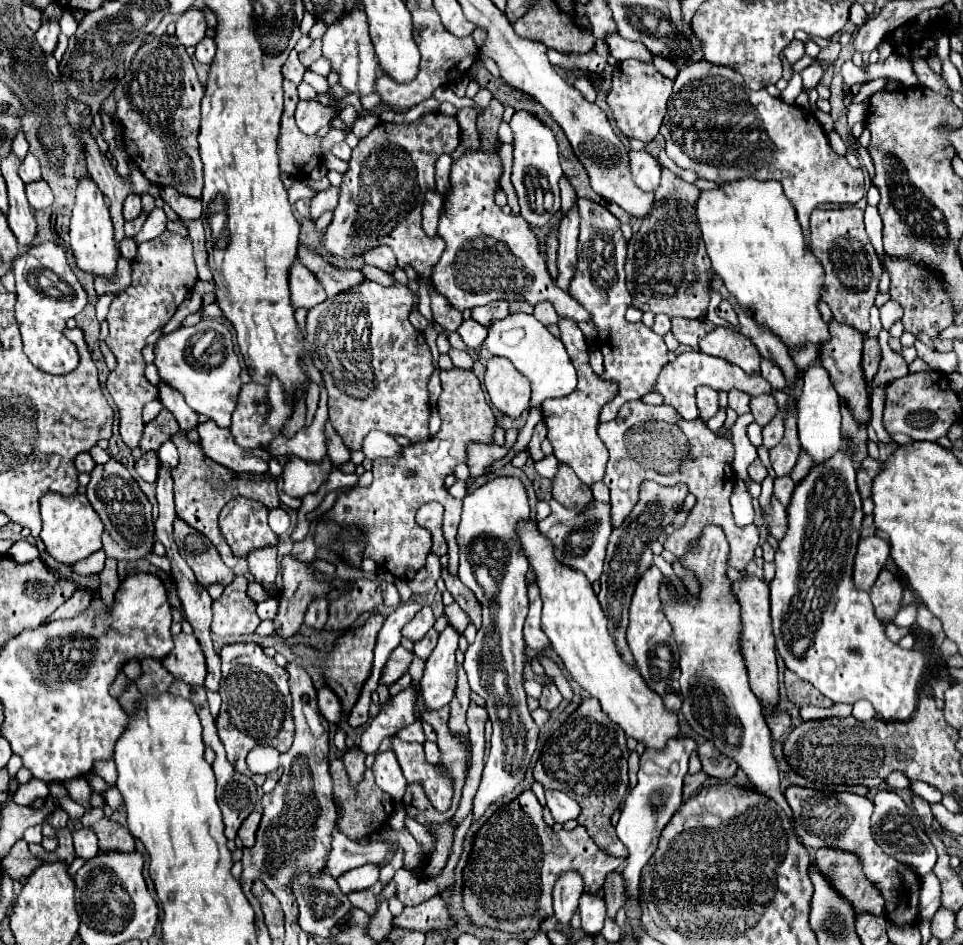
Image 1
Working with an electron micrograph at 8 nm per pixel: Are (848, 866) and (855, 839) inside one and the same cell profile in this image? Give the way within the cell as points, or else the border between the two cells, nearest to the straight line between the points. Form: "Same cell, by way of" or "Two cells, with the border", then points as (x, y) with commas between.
Two cells, with the border (812, 851), (830, 848), (852, 853), (860, 861), (862, 871), (867, 877), (869, 884), (872, 884), (880, 891)

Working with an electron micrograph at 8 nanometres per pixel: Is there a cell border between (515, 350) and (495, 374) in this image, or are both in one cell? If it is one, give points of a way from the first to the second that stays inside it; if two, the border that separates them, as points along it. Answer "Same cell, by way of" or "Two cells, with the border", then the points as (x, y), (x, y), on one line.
Two cells, with the border (494, 356), (502, 356), (508, 358), (516, 366), (516, 369), (519, 369), (520, 373), (523, 373), (530, 380), (532, 394), (529, 408)

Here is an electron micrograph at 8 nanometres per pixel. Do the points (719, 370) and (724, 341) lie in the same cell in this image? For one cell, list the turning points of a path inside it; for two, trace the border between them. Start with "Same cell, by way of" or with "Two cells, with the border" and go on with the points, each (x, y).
Two cells, with the border (699, 350), (710, 357), (719, 357), (729, 364), (740, 366), (740, 369), (743, 369), (750, 375), (760, 372)

